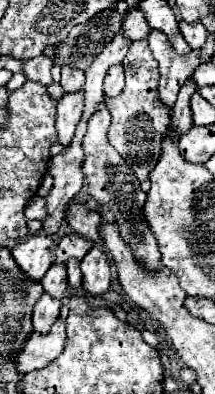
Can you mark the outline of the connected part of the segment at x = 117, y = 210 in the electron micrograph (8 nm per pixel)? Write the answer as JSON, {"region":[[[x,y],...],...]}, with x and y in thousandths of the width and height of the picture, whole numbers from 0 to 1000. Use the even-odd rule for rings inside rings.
{"region":[[[465,261],[456,277],[437,282],[437,292],[409,302],[409,327],[381,358],[381,378],[391,378],[391,444],[409,459],[409,490],[419,500],[437,500],[447,510],[465,510],[474,520],[512,520],[474,530],[474,556],[484,561],[530,561],[558,576],[567,607],[605,612],[605,627],[623,632],[623,652],[642,652],[642,662],[660,673],[679,673],[679,683],[744,683],[744,642],[735,642],[735,622],[716,612],[716,596],[698,591],[698,576],[679,571],[679,561],[660,561],[660,520],[679,510],[679,490],[651,480],[651,459],[642,449],[605,434],[605,424],[586,419],[586,409],[549,393],[549,383],[530,383],[502,363],[502,322],[512,322],[512,287],[493,277],[493,261]]]}

